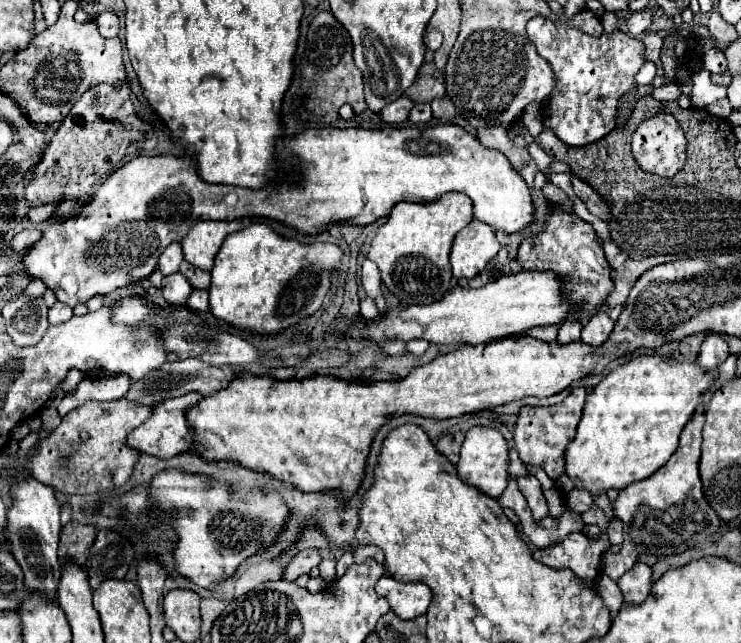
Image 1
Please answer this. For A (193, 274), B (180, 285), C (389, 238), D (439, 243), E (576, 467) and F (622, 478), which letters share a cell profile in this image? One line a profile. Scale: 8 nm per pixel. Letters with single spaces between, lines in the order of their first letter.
A
B
C D
E F

